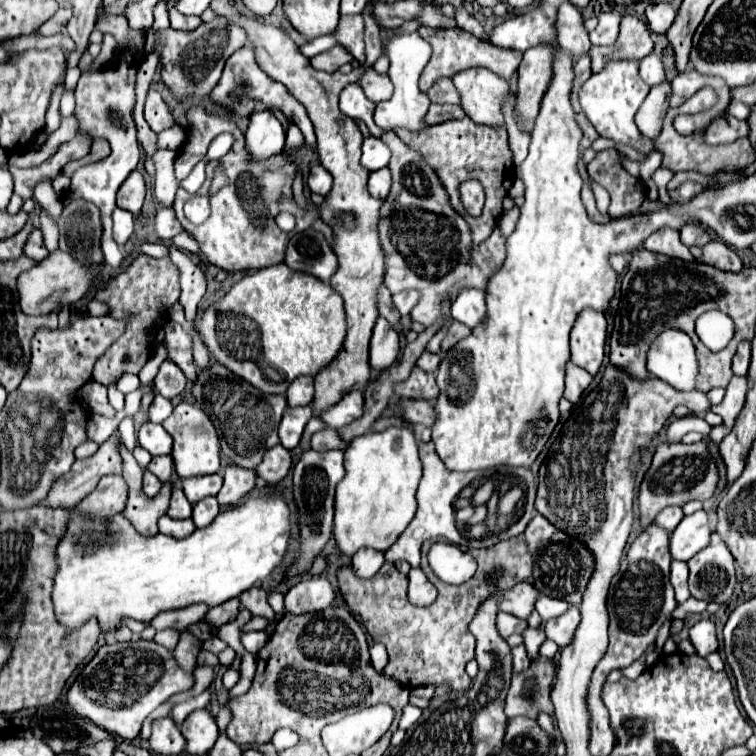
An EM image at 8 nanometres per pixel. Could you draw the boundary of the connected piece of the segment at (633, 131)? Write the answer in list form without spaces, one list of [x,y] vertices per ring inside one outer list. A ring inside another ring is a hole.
[[[611,60],[605,64],[605,68],[599,74],[593,74],[579,90],[579,102],[589,118],[589,122],[595,126],[599,136],[609,138],[619,144],[631,144],[637,146],[641,142],[641,134],[633,122],[635,112],[643,104],[643,100],[649,94],[649,86],[639,78],[639,62],[637,60]]]

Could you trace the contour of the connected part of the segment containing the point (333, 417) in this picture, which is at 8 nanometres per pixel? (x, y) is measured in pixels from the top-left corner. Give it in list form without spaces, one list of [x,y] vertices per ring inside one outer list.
[[[351,390],[347,392],[335,406],[327,408],[319,418],[329,424],[329,428],[341,428],[351,424],[363,414],[363,392],[361,390]]]

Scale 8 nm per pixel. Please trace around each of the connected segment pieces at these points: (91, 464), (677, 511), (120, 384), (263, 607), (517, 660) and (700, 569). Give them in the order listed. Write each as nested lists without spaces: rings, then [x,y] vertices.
[[[115,432],[107,442],[99,446],[95,456],[75,460],[71,472],[63,474],[63,478],[59,478],[55,486],[51,486],[49,496],[41,504],[51,508],[73,508],[97,486],[101,476],[121,474],[123,460],[119,454],[119,440],[121,434]]]
[[[667,506],[667,508],[663,508],[663,510],[655,516],[653,522],[655,522],[659,528],[663,528],[663,530],[673,532],[673,530],[677,528],[677,522],[681,522],[683,516],[685,516],[685,514],[683,514],[683,510],[681,510],[679,506]]]
[[[124,374],[116,384],[116,387],[119,391],[121,391],[124,395],[136,390],[140,384],[140,380],[138,375],[134,374]]]
[[[251,588],[251,590],[243,592],[239,596],[239,602],[243,608],[249,608],[249,612],[255,616],[265,616],[269,620],[273,620],[273,616],[275,616],[271,606],[267,604],[267,592],[263,588]]]
[[[523,644],[517,646],[517,648],[513,648],[511,654],[513,654],[513,672],[515,672],[515,674],[525,672],[525,670],[531,666],[531,662],[529,662],[529,658],[527,658],[527,652],[525,652],[525,646],[523,646]]]
[[[719,540],[703,548],[689,562],[689,590],[691,596],[705,602],[725,604],[731,600],[735,586],[739,584],[735,558]]]

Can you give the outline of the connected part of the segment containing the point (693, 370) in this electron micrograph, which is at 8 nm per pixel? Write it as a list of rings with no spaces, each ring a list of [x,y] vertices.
[[[675,328],[663,330],[649,348],[647,370],[671,384],[675,390],[693,392],[699,374],[699,362],[691,338]]]

